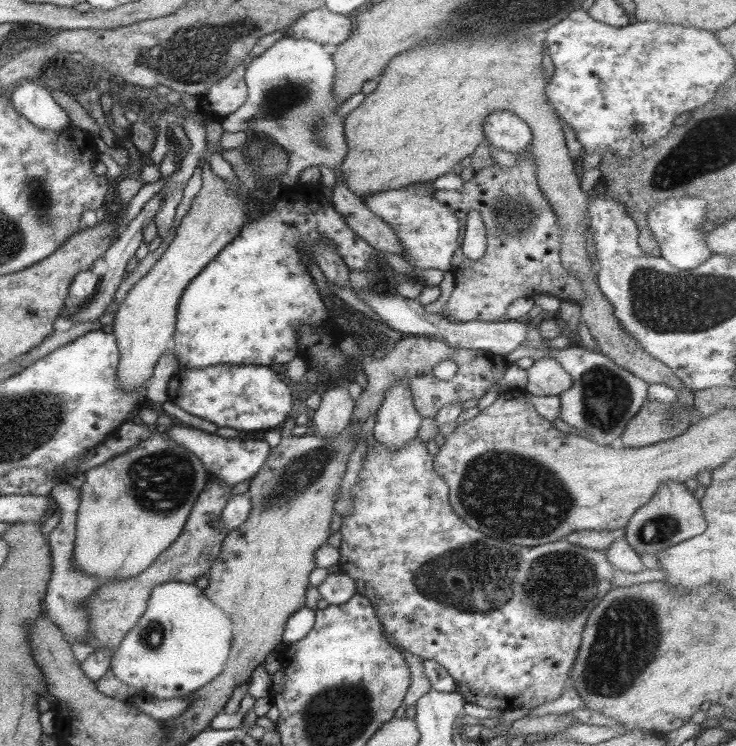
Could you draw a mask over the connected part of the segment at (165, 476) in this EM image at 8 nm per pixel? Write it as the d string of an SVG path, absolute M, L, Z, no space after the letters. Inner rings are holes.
M159 429L156 432L150 434L149 438L141 440L137 446L133 446L131 450L119 454L119 456L113 456L109 460L105 460L103 464L95 466L89 470L83 472L83 484L81 484L78 489L78 494L80 501L78 504L78 510L76 511L76 531L74 538L74 548L72 551L72 566L83 575L87 577L92 577L99 582L109 582L109 581L125 581L135 576L138 576L141 572L144 572L151 563L155 561L155 558L159 556L161 552L164 552L169 545L171 545L179 533L182 532L185 521L189 516L189 511L191 511L193 503L197 498L199 492L203 490L205 482L209 479L209 476L203 468L203 464L199 462L199 458L193 456L192 452L187 452L183 450L181 446L177 446L175 442L171 442L167 438L165 429Z

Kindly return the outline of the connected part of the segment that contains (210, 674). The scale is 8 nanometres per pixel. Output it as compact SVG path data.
M168 581L152 588L145 612L113 650L108 668L142 696L183 698L221 673L231 639L231 620L207 600L201 589L183 581Z

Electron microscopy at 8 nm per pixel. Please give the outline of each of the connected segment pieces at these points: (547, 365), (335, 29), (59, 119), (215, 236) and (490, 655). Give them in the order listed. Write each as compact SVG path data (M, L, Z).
M553 357L534 360L526 370L525 389L535 396L558 396L571 386L571 377Z
M323 7L304 12L285 31L293 38L313 40L332 49L349 37L351 18Z
M23 81L10 91L8 97L13 110L41 131L62 132L70 125L63 108L55 104L39 83Z
M207 162L201 164L200 168L201 186L191 202L189 211L180 220L173 239L147 273L127 291L124 300L113 315L111 333L115 336L116 348L119 350L119 361L117 361L115 376L117 376L117 382L119 382L119 390L123 390L125 394L135 392L141 398L144 382L153 374L153 366L159 360L159 356L170 350L170 341L176 321L177 303L180 301L183 289L187 288L187 284L195 276L198 276L205 264L209 264L217 256L219 250L225 248L225 245L229 244L239 234L239 230L245 224L244 212L249 203L249 198L239 198L237 190L231 184L211 173Z
M417 436L407 441L403 447L393 451L389 451L387 447L375 441L373 447L363 457L361 471L357 473L357 481L351 487L351 505L347 507L347 517L342 520L339 528L341 544L338 548L337 566L339 572L351 577L355 582L355 592L371 604L382 632L385 632L393 640L393 644L397 644L401 650L441 664L455 681L457 693L465 703L477 704L483 708L498 708L503 712L521 708L527 704L537 706L557 699L565 688L567 672L573 668L577 658L583 626L591 610L612 588L610 579L615 568L607 562L604 552L580 548L580 546L568 544L563 539L533 547L522 547L493 540L474 528L469 528L453 512L448 499L448 486L433 471L433 457L427 453L425 444Z

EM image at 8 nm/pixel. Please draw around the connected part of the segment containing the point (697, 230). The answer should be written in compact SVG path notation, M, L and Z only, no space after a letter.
M670 197L651 208L647 214L647 227L659 245L659 256L679 270L691 270L703 264L710 256L709 248L705 244L707 229L703 229L705 202L699 198L685 197Z

